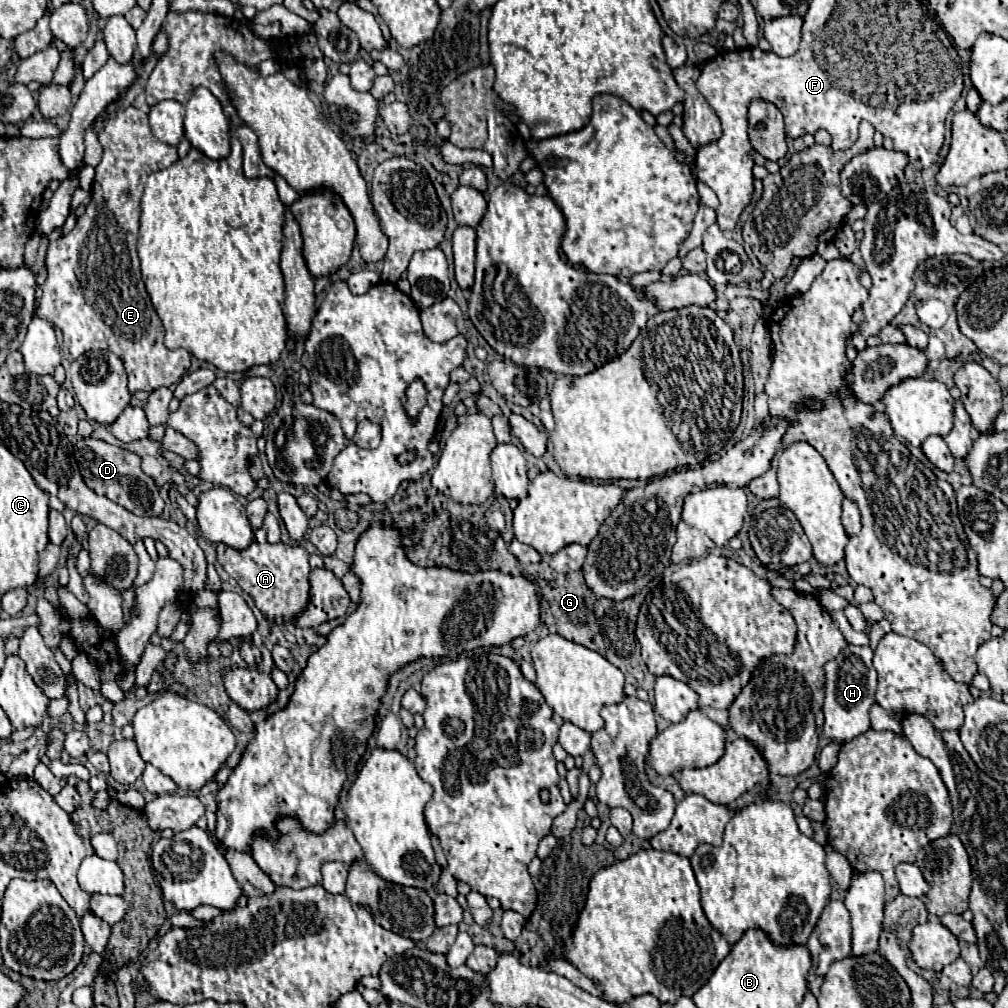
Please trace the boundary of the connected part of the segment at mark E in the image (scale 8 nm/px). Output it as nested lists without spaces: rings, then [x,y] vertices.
[[[134,106],[118,110],[108,116],[98,130],[98,142],[102,144],[102,160],[96,166],[96,178],[92,184],[92,202],[86,212],[78,216],[72,232],[52,240],[46,252],[46,282],[40,286],[42,298],[38,300],[36,316],[46,320],[50,326],[62,330],[66,360],[76,360],[88,350],[108,350],[114,352],[122,362],[128,374],[128,390],[152,392],[158,386],[176,384],[190,368],[190,354],[184,348],[168,350],[164,346],[164,326],[148,298],[144,282],[140,278],[140,260],[136,254],[136,238],[140,226],[140,196],[142,188],[152,172],[164,170],[178,160],[174,146],[156,140],[148,126],[148,116]]]

